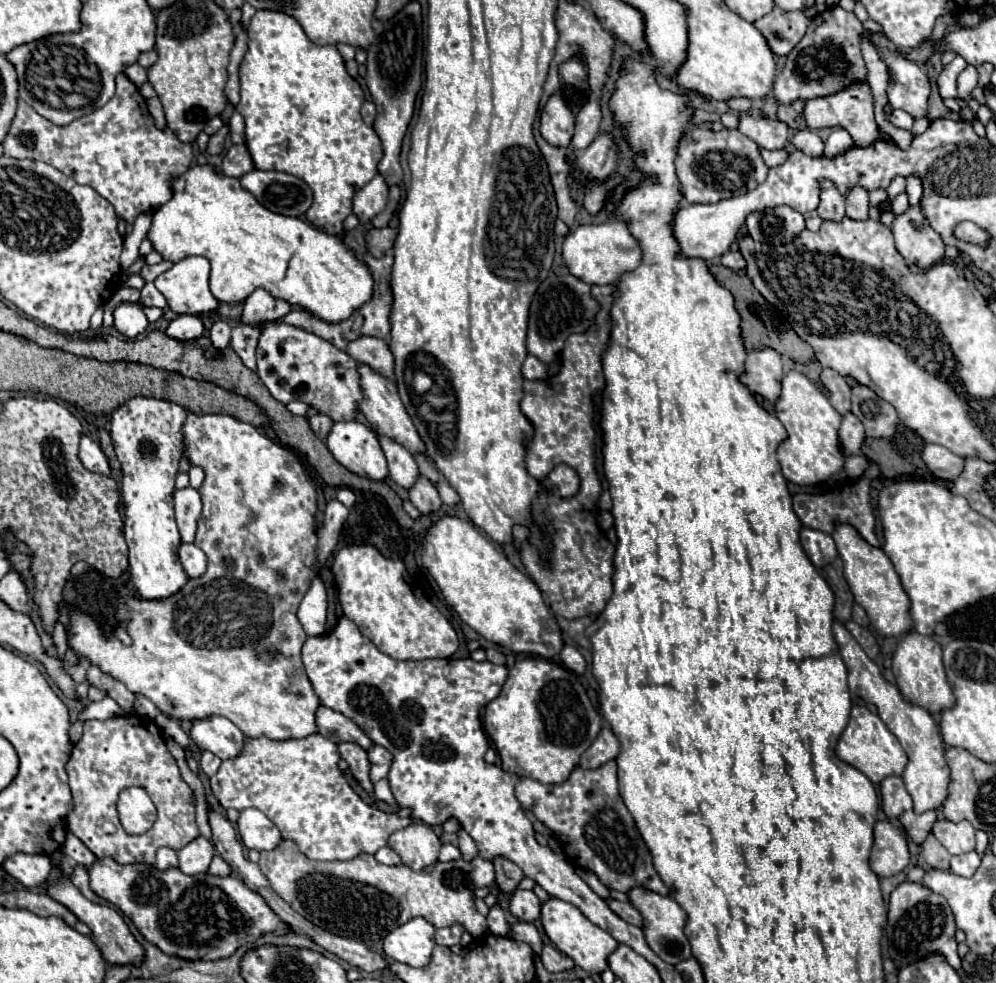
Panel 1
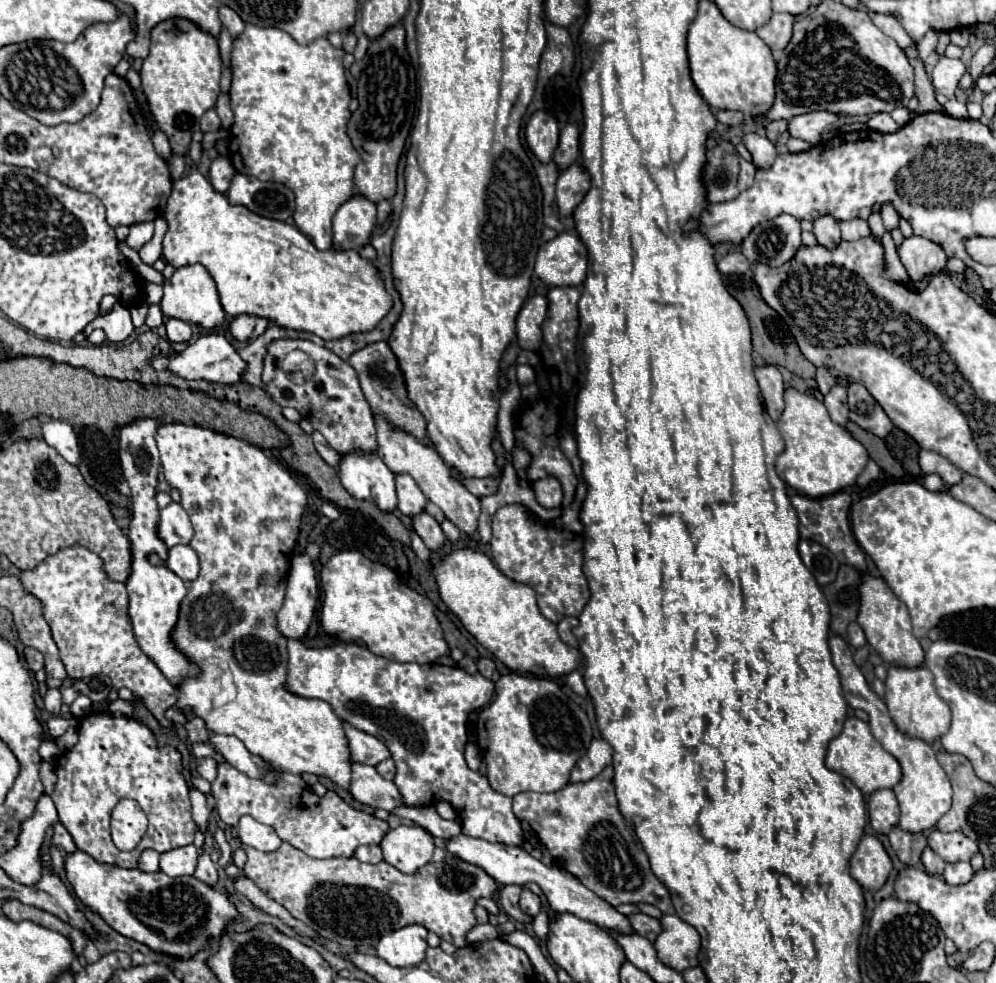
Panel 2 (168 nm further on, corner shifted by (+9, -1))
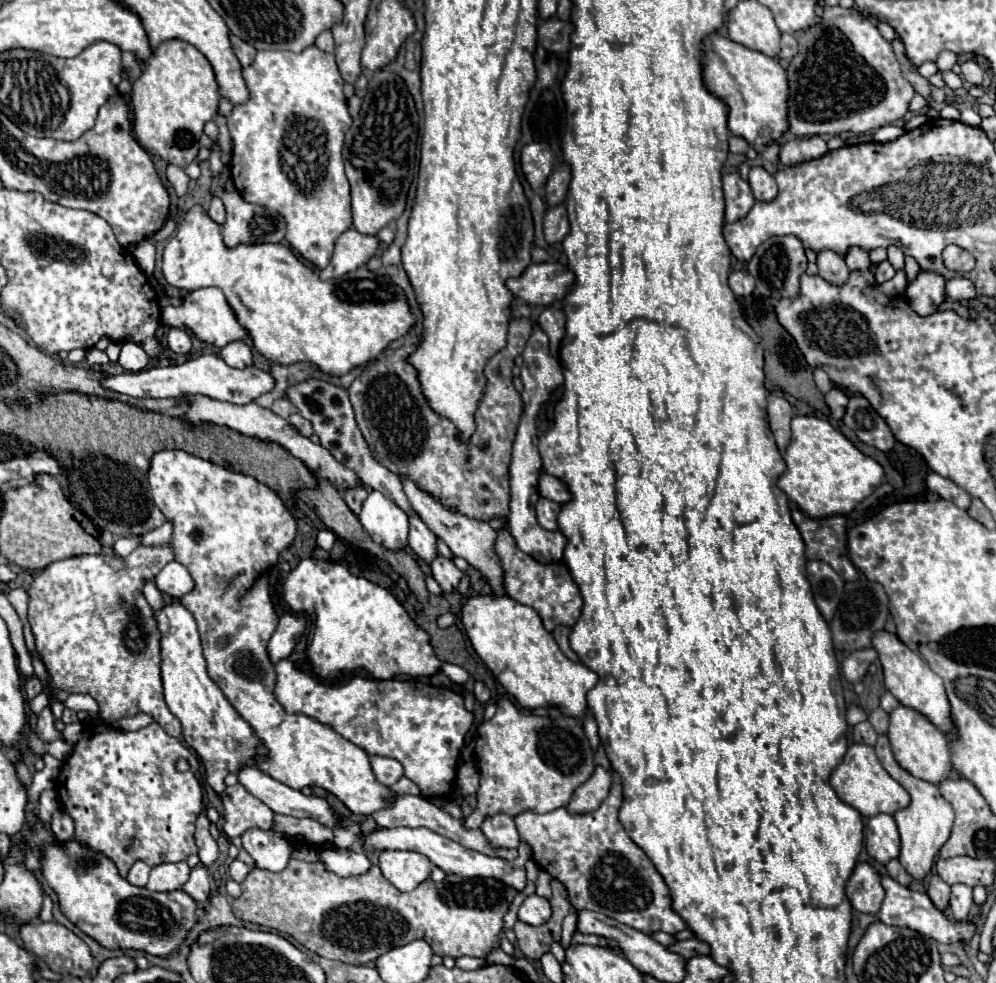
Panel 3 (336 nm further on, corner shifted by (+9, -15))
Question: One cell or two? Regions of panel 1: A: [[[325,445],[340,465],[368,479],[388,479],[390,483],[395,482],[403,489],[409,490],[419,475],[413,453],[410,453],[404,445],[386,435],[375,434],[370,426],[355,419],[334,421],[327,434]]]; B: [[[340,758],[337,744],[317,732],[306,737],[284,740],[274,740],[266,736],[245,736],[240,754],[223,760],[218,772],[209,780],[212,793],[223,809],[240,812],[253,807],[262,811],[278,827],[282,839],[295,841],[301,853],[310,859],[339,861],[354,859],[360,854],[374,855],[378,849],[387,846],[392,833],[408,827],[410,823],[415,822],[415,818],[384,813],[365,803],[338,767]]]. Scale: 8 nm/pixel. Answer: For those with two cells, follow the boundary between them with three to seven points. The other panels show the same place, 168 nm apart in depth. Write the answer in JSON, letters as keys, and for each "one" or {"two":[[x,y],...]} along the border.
{"A":{"two":[[377,434],[377,441],[385,457],[388,478]]},"B":"one"}

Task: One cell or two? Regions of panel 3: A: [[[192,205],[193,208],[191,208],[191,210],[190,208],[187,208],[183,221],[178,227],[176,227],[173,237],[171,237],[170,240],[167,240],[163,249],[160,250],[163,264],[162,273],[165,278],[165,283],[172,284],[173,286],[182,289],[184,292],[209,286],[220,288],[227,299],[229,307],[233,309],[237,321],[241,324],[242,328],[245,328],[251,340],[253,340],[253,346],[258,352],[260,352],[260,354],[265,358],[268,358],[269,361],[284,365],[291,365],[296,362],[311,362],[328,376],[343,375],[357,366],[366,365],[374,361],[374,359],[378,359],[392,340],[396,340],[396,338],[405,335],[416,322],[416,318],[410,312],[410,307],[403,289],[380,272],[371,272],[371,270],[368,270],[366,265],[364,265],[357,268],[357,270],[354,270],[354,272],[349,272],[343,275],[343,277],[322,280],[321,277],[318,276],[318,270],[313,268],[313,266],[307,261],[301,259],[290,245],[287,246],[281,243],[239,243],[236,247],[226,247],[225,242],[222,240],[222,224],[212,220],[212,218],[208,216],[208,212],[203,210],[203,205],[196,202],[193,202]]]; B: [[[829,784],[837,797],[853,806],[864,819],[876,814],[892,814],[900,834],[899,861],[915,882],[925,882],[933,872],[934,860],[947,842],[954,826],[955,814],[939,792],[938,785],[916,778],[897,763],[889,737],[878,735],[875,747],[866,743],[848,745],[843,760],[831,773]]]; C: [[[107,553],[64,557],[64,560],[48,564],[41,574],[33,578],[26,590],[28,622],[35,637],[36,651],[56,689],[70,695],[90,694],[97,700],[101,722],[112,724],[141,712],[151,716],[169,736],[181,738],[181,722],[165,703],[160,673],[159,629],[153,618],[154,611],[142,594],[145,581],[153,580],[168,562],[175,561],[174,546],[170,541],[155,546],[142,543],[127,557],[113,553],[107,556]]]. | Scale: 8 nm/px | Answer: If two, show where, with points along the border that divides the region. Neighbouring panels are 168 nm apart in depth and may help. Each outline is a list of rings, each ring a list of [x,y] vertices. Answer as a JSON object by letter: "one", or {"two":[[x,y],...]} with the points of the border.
{"A":"one","B":{"two":[[874,747],[875,755],[880,761],[880,765],[909,795],[908,803],[892,814]]},"C":"one"}

